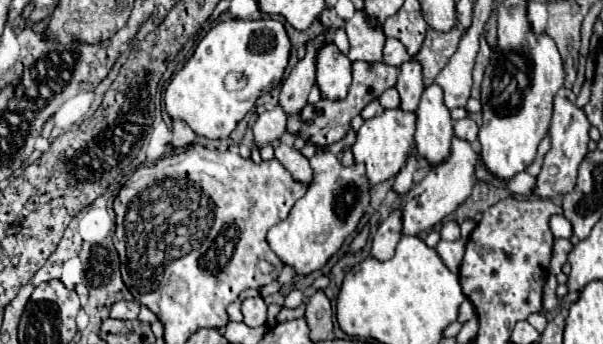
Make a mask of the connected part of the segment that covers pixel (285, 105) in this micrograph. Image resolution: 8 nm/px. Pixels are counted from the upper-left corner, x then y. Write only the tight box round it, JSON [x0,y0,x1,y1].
[279,34,331,116]

